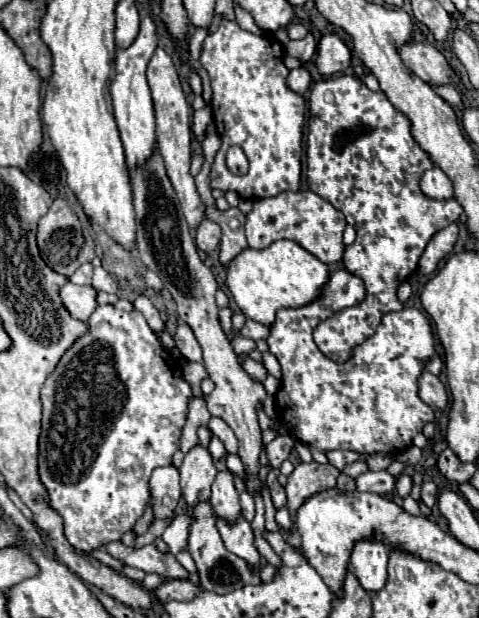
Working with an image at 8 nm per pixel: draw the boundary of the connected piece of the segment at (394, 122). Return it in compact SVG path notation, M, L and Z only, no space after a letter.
M340 75L332 81L316 81L312 85L306 157L308 187L320 197L328 199L332 205L336 205L336 209L344 213L346 223L356 229L356 241L346 247L342 263L352 275L364 281L366 301L362 305L334 313L314 329L314 343L318 345L318 349L328 359L336 363L346 363L352 357L354 347L358 347L376 333L384 313L400 311L404 307L402 301L396 297L398 285L416 271L418 259L432 235L460 219L462 207L456 199L436 201L422 193L420 177L426 169L436 167L436 163L414 141L408 117L388 101L384 91L370 91L356 75Z

